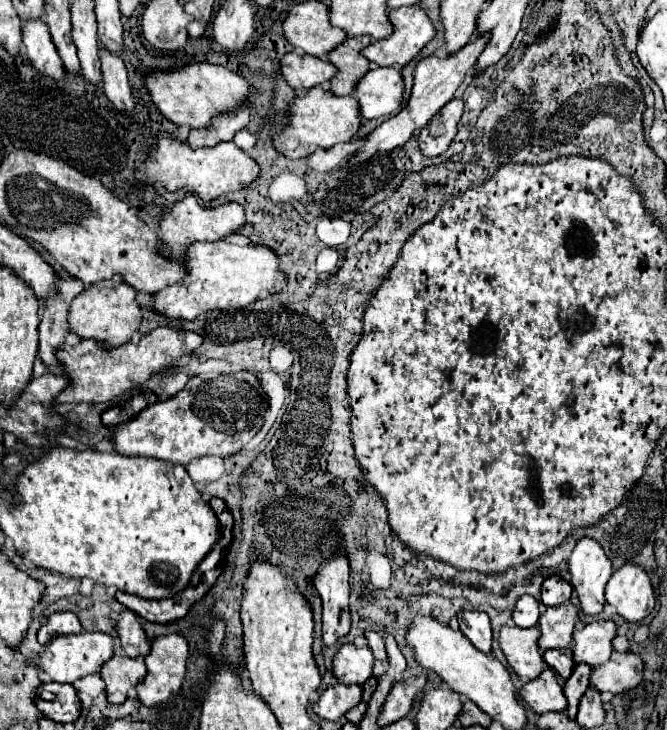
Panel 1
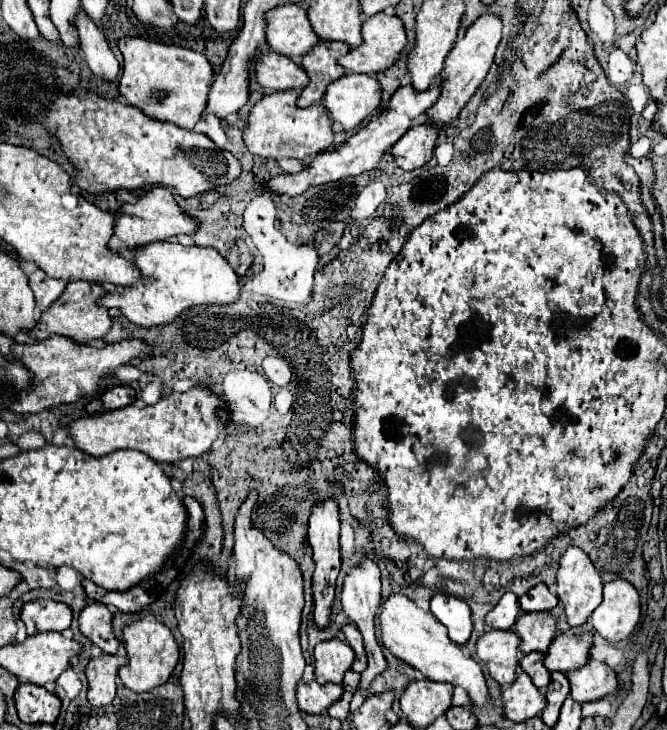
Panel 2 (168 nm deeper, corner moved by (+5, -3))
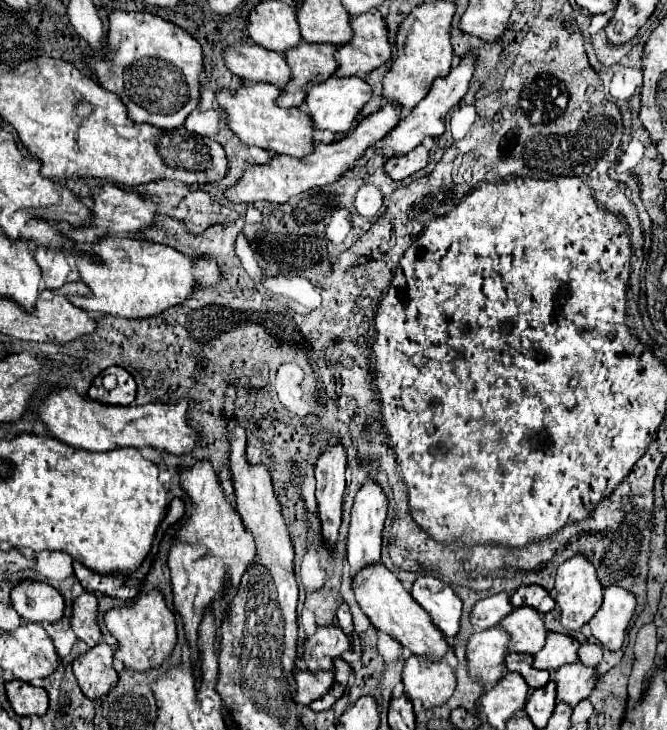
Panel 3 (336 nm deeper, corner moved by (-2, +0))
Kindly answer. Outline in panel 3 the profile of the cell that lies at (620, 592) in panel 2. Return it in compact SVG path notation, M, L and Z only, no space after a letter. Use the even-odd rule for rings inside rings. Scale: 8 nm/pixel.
M618 585L604 589L604 603L590 619L592 635L610 651L618 651L626 639L626 629L634 617L634 593Z

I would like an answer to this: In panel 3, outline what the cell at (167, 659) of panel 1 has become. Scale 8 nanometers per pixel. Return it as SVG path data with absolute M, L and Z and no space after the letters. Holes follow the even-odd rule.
M150 591L148 595L142 595L132 607L120 607L108 611L104 623L120 645L114 657L134 671L150 671L160 667L170 657L178 641L174 613L166 607L158 591Z

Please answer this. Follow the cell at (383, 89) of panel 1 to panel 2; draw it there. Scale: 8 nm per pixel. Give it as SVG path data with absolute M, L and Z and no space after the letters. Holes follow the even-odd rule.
M345 74L329 84L319 106L323 106L343 130L353 130L379 110L379 102L381 86L375 76Z

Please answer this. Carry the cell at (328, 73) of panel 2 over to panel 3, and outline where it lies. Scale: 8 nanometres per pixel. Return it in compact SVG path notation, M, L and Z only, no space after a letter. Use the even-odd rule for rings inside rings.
M306 43L286 53L286 61L292 69L292 81L284 87L282 97L278 99L280 107L300 107L306 101L306 87L316 79L326 81L338 69L334 59L336 45L330 43Z

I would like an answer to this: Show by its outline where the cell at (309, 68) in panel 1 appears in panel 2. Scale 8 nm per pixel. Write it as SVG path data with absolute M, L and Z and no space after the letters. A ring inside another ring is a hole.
M267 52L253 62L257 84L267 90L301 90L307 84L305 70L291 58Z

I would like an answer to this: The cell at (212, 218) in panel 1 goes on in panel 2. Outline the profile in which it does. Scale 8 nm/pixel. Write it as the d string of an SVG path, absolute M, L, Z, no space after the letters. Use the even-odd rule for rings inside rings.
M149 188L137 198L135 204L123 204L123 208L117 210L115 234L111 236L107 244L109 244L109 250L123 252L127 248L137 248L137 246L145 246L157 240L165 240L169 236L195 234L195 228L197 228L197 222L181 212L181 208L177 206L177 202L173 200L167 188Z

